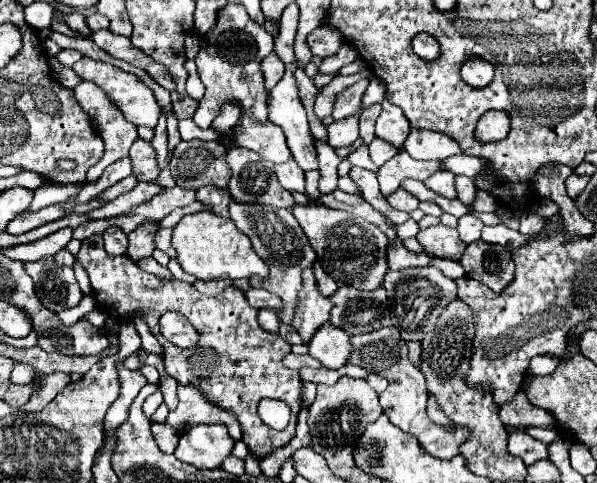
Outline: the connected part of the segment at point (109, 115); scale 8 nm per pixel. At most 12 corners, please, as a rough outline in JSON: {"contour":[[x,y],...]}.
{"contour":[[87,81],[73,89],[97,125],[105,155],[89,169],[97,181],[105,167],[127,157],[137,139],[133,123]]}

